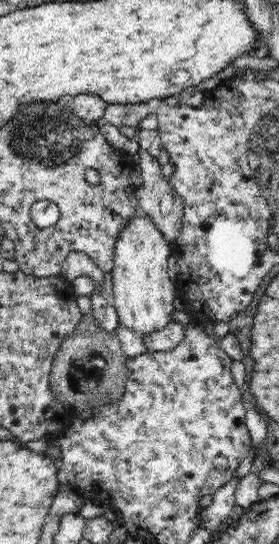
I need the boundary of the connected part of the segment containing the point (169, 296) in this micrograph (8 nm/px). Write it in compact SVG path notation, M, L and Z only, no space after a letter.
M129 218L117 234L113 248L113 268L110 291L114 294L120 323L139 335L151 335L164 330L173 319L175 308L175 284L167 270L167 256L170 255L169 241L152 218Z

